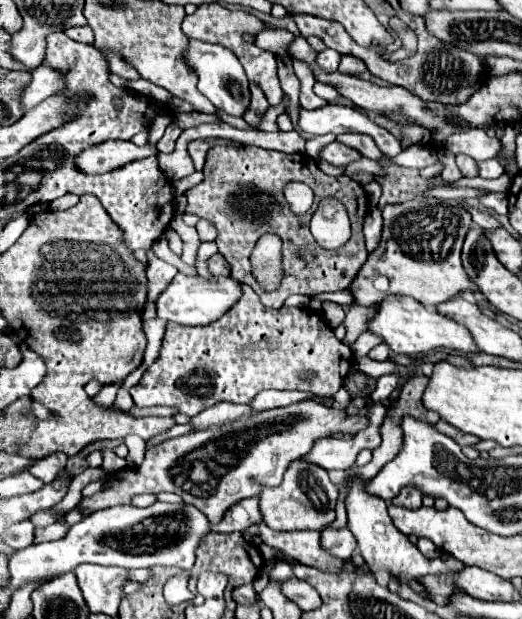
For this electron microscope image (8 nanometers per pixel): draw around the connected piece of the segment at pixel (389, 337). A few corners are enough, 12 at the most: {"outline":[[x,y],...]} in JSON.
{"outline":[[391,294],[367,322],[395,354],[477,352],[471,334]]}

